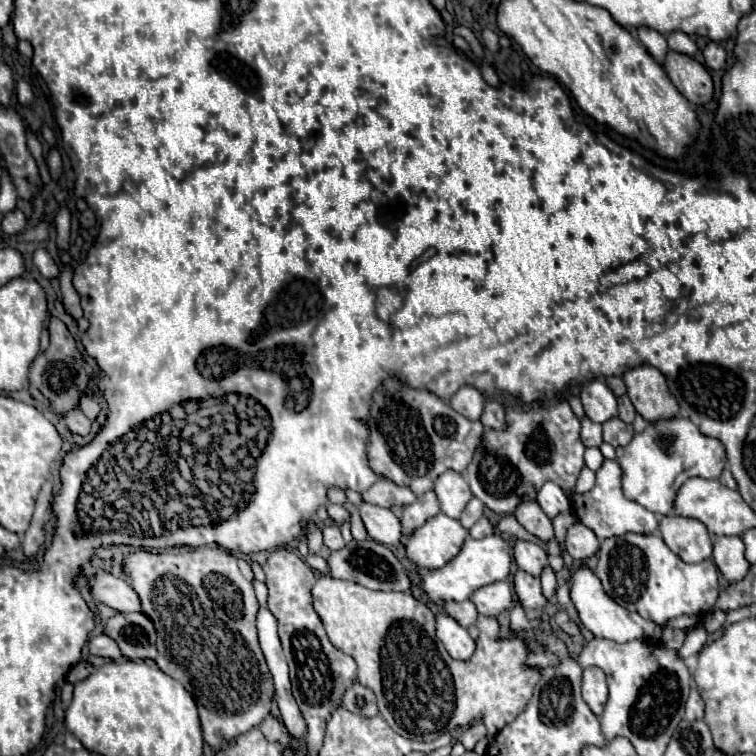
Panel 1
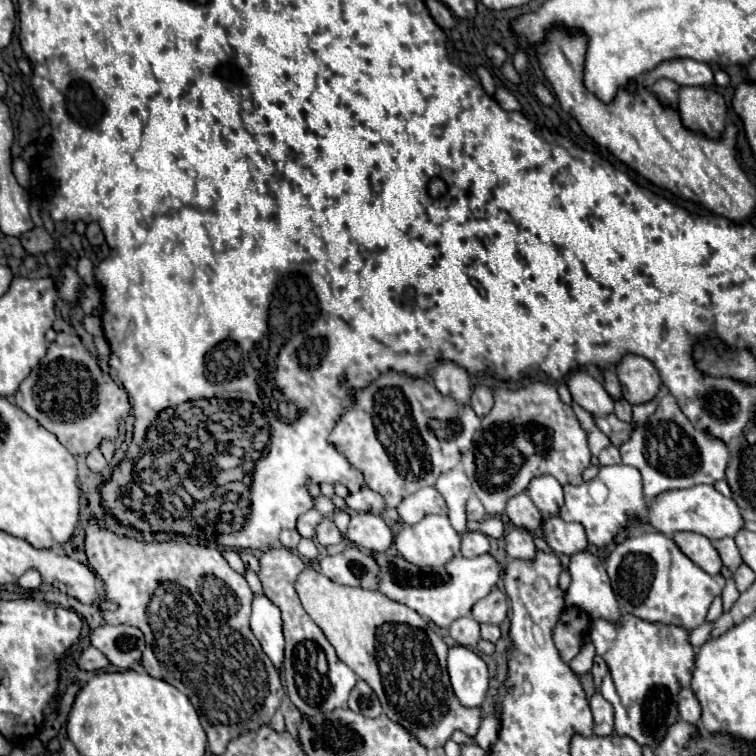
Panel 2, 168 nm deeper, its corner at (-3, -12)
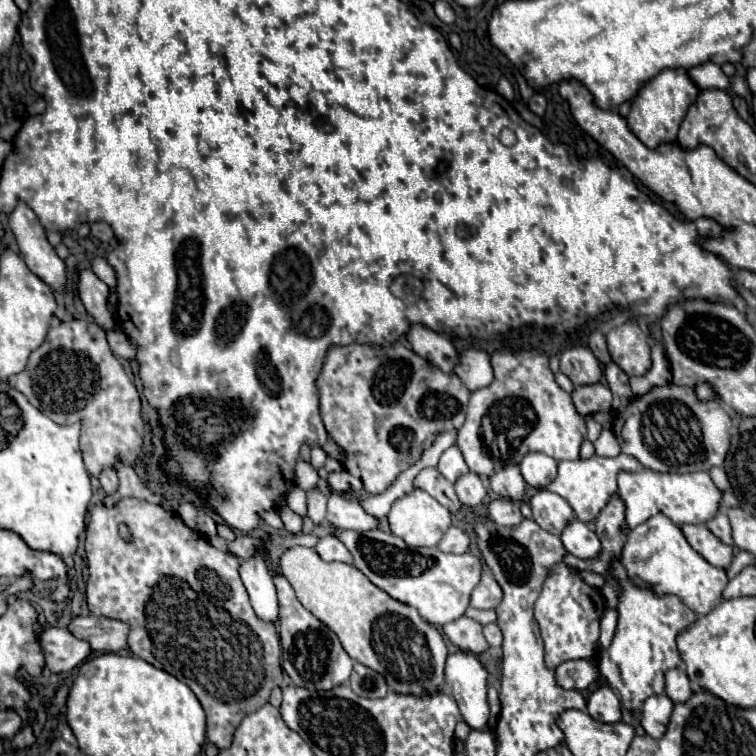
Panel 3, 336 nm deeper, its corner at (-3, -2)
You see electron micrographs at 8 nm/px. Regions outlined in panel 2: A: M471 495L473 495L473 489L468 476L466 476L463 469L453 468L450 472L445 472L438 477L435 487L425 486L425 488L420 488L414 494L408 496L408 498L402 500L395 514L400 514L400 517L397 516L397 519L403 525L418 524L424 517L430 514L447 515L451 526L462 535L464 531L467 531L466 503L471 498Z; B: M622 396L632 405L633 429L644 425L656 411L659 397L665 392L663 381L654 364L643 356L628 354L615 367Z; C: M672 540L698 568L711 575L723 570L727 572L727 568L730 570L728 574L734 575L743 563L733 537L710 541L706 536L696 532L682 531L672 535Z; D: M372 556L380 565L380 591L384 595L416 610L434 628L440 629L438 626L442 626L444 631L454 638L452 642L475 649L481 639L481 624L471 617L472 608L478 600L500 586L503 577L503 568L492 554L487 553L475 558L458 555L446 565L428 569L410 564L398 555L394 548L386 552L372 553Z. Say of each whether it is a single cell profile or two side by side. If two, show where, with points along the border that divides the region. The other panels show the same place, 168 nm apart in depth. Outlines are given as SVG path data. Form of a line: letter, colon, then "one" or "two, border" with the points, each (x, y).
A: two, border (435, 487), (446, 504), (447, 514)
B: two, border (658, 397), (656, 396), (645, 403), (636, 403), (632, 407)
C: two, border (711, 541), (718, 555), (724, 569)
D: two, border (470, 615), (457, 617), (449, 624), (447, 630)

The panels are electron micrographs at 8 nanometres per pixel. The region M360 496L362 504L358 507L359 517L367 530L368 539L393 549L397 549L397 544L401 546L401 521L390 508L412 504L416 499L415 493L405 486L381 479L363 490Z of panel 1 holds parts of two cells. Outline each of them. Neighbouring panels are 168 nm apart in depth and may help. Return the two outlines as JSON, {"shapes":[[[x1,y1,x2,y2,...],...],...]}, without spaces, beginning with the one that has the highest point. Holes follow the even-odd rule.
{"shapes":[[[387,479,377,480,371,487,360,493,362,503,376,504,383,508,403,507,416,499,413,491,405,486,397,486]],[[362,503,358,507,359,517,367,530,368,539,376,540,378,544,397,549,395,546,403,544,402,526,400,518,395,516,389,508,376,504]]]}

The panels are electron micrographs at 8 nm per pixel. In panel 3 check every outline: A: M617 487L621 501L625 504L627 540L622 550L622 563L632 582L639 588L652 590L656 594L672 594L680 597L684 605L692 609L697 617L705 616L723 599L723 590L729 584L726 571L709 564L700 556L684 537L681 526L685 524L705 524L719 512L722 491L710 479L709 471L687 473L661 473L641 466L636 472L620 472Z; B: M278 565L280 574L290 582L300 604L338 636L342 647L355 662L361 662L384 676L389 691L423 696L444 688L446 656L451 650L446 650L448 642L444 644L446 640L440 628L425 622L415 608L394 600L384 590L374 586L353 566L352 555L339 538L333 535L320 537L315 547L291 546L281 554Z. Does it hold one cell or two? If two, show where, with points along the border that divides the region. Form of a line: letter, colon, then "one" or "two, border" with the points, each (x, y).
A: two, border (680, 527), (667, 515), (659, 512), (627, 531)
B: two, border (315, 547), (315, 551), (326, 561), (337, 560), (352, 564)

